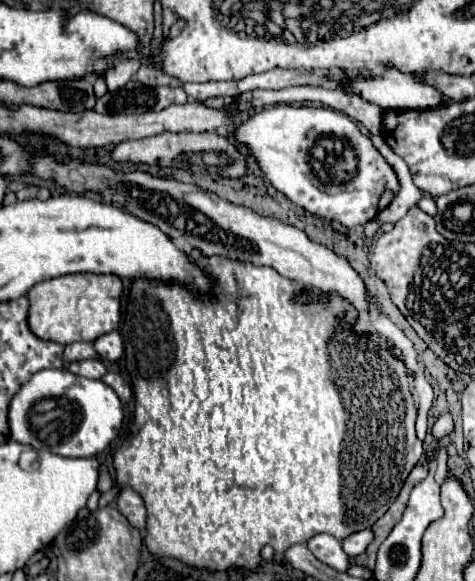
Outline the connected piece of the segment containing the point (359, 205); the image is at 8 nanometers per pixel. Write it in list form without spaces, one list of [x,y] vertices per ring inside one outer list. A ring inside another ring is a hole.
[[[276,105],[250,115],[248,121],[236,127],[234,139],[246,145],[248,153],[254,155],[260,169],[266,173],[268,181],[280,193],[284,193],[294,205],[304,207],[312,215],[326,217],[328,221],[338,221],[346,229],[358,229],[372,221],[382,211],[382,195],[386,209],[400,191],[400,181],[392,165],[378,153],[372,141],[360,133],[356,123],[348,115],[344,115],[342,111],[334,111],[330,107]],[[322,137],[348,139],[352,153],[356,157],[356,173],[352,175],[350,181],[326,185],[314,175],[312,149]]]

